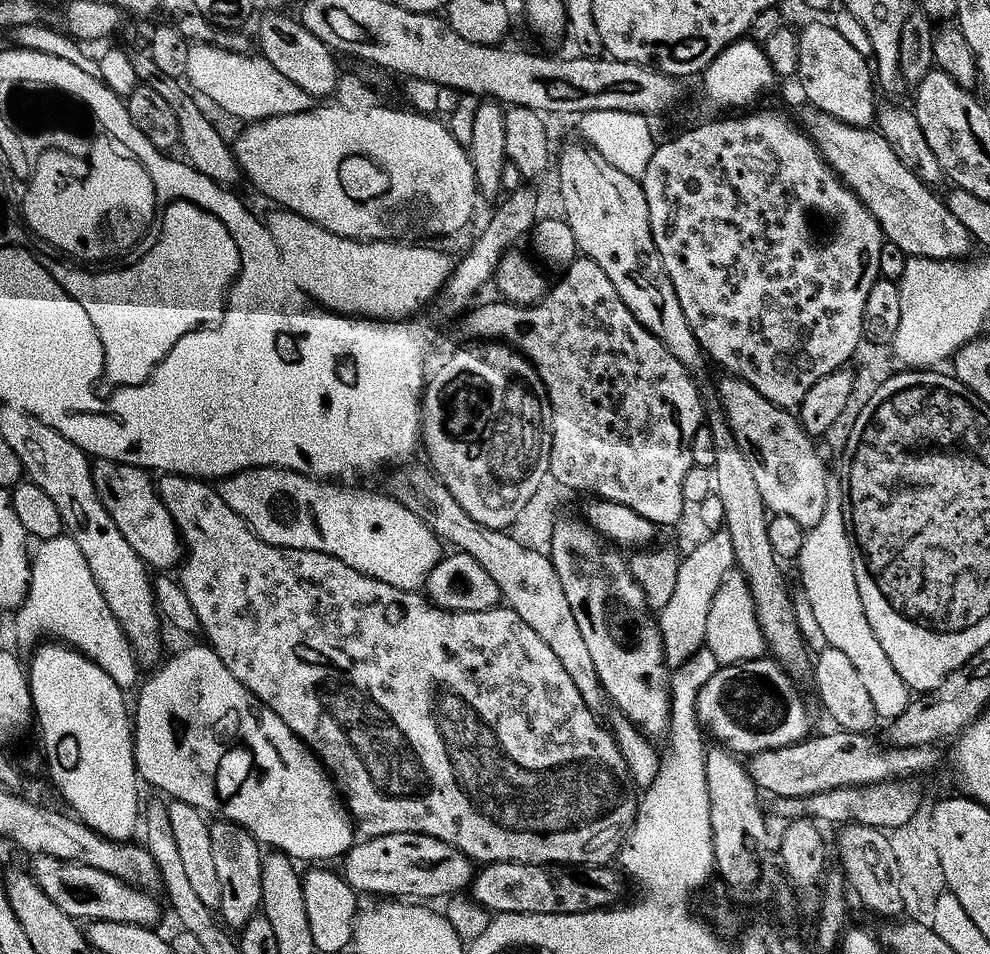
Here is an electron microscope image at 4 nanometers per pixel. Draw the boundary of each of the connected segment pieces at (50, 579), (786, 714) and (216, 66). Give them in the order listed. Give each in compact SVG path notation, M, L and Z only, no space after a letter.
M61 534L43 541L39 546L41 548L37 552L35 549L32 556L32 581L28 587L28 598L14 617L17 641L21 645L35 645L45 632L48 635L45 637L55 638L75 648L102 666L102 670L106 670L106 674L110 674L120 688L135 689L142 676L141 665L128 635L110 610L78 542L67 534Z
M771 658L725 664L698 694L696 714L700 727L708 736L710 734L716 739L713 741L717 745L744 758L750 758L755 752L797 744L813 728L808 704L796 688L799 688L797 681Z
M189 43L184 76L189 85L192 83L202 95L209 96L222 111L237 116L240 122L298 114L314 104L313 97L294 86L290 78L278 74L278 70L274 70L274 66L270 66L270 62L259 54L231 52L215 48L212 44Z

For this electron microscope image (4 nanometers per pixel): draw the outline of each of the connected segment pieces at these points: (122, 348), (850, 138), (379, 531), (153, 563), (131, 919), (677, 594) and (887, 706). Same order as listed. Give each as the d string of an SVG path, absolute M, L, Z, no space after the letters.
M172 204L168 216L164 216L164 236L160 236L160 244L152 248L152 256L148 256L144 264L136 264L136 268L128 268L128 272L116 272L116 276L87 276L72 272L72 268L60 268L60 264L52 264L52 260L44 262L56 272L60 284L92 312L92 320L96 320L96 328L100 328L100 336L104 336L104 348L108 348L108 384L132 384L132 380L140 380L140 376L164 356L168 345L186 328L199 320L216 320L216 316L220 316L224 284L228 284L228 276L236 272L236 248L232 248L228 232L224 232L212 216L196 212L192 204Z
M811 106L805 107L805 109L804 120L802 119L804 131L815 142L822 158L840 177L840 181L859 198L866 206L866 210L870 210L870 214L874 214L878 226L884 231L885 241L891 247L893 244L898 251L904 252L905 257L921 256L935 260L960 260L967 257L964 255L974 248L974 241L966 230L966 226L962 226L962 222L958 222L958 218L954 218L954 214L950 214L947 203L941 197L939 200L931 187L920 181L910 169L899 161L890 142L886 142L886 138L881 136L879 131L868 126L859 128L853 124L847 124Z
M248 468L244 472L237 472L235 476L221 479L218 491L222 502L226 502L226 506L242 517L249 528L267 544L330 554L346 562L346 566L354 566L354 570L370 578L378 578L378 582L386 582L407 592L423 585L424 579L430 570L434 570L442 555L440 537L388 494L379 496L376 492L355 492L352 486L317 480L315 476L303 476L301 472L285 468Z
M93 459L91 465L94 486L106 510L114 518L114 524L118 526L118 530L122 530L122 538L126 538L126 542L134 546L145 564L153 569L175 569L182 560L180 531L176 528L174 518L170 518L170 510L166 510L166 506L160 501L153 477L143 468L119 464L113 460Z
M32 856L30 862L30 873L46 892L46 897L77 922L105 920L152 928L160 920L160 904L153 893L143 892L133 884L122 882L122 878L106 874L106 870L94 870L94 866L82 866L72 860L50 856Z
M720 530L706 538L697 548L692 548L681 559L678 566L678 582L674 582L674 595L666 606L658 610L658 625L661 640L664 643L664 654L669 665L677 666L705 647L706 620L710 604L726 572L734 568L734 546L730 546L727 532Z
M839 479L828 481L824 513L814 527L805 531L799 564L800 584L804 587L801 588L802 594L814 610L815 620L826 636L828 647L842 650L842 654L850 658L870 694L870 702L874 702L877 717L884 722L892 721L910 703L910 689L906 682L902 682L894 666L890 666L890 658L886 658L882 646L878 646L872 637L870 622L866 622L866 614L856 599L858 586L854 578L852 544L848 540L848 527L844 521L844 503L840 501Z

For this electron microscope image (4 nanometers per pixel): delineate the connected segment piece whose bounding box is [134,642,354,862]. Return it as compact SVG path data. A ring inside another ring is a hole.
M201 642L201 644L194 645L193 648L184 648L177 656L166 660L152 670L157 670L157 672L152 672L149 676L147 673L143 677L142 683L135 693L137 696L136 704L134 700L134 743L136 745L136 771L139 779L145 785L147 785L146 783L153 784L158 791L165 792L172 800L181 800L209 817L228 820L232 824L238 825L239 828L245 828L255 838L257 844L261 846L269 844L267 846L269 849L284 852L287 856L291 856L293 861L328 862L331 856L343 857L354 843L354 837L352 837L354 821L343 799L338 795L338 789L330 779L329 773L316 759L308 745L303 744L293 734L290 726L286 726L286 722L282 722L282 718L278 718L278 714L274 714L274 710L267 708L253 692L246 690L246 686L242 686L242 682L238 682L238 678L234 678L234 674L230 674L230 670L226 670L226 662L222 662L222 658L218 658L218 654L207 643Z

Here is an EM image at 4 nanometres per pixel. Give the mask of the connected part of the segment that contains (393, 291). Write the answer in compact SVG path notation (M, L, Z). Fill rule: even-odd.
M272 210L266 216L266 223L278 250L282 250L285 262L292 267L292 273L300 287L316 303L342 316L355 316L369 320L403 320L411 317L419 308L424 308L432 299L437 299L448 275L454 267L453 257L444 252L428 248L411 248L411 243L400 240L351 240L338 234L330 234L322 226L302 218L297 212Z

